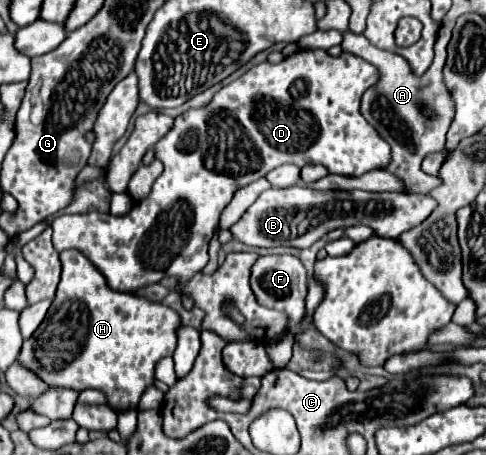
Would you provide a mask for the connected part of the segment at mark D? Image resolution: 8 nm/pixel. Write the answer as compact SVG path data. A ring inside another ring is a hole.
M320 48L298 50L280 64L264 62L252 66L238 80L220 88L210 104L188 110L176 118L172 130L154 146L156 158L164 164L164 172L144 200L136 202L125 216L96 211L56 216L52 220L54 248L59 253L70 248L82 250L104 274L112 290L134 292L160 282L164 276L174 276L180 284L186 284L186 280L206 266L208 242L218 226L218 216L238 188L266 176L282 164L294 164L298 168L322 164L332 174L344 176L362 176L364 172L380 170L390 164L390 146L360 114L362 92L376 84L376 80L378 70L360 56L350 52L330 56Z

